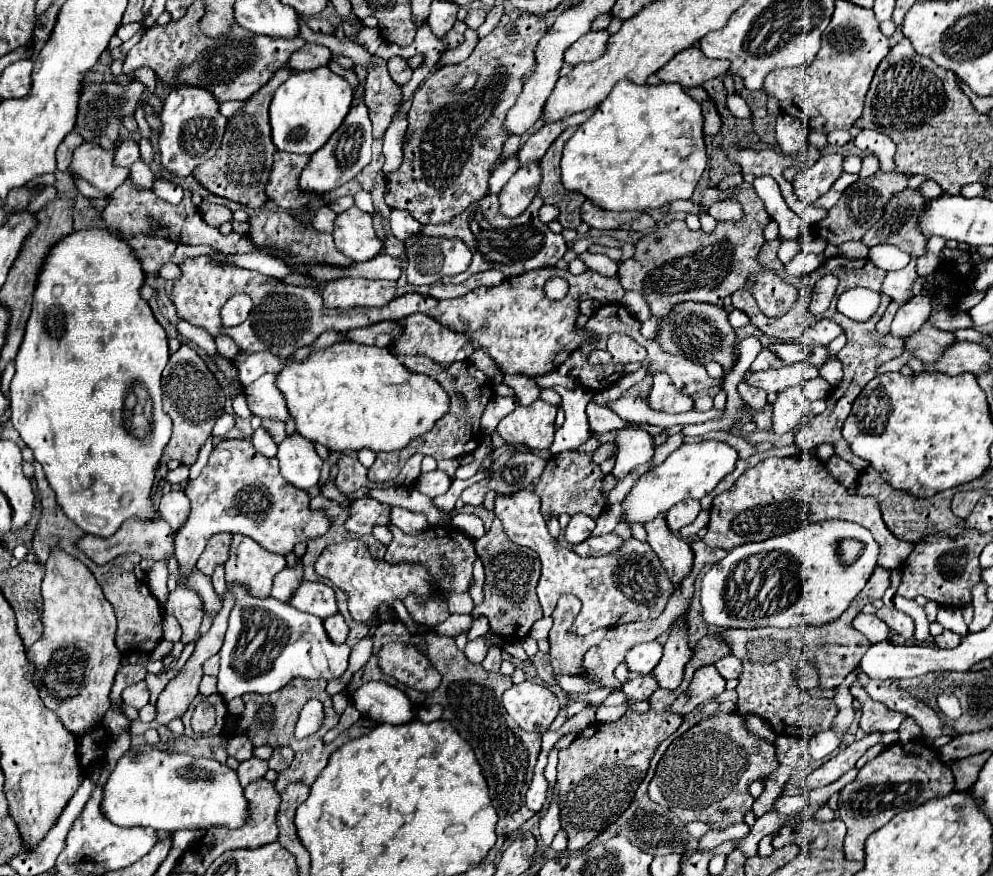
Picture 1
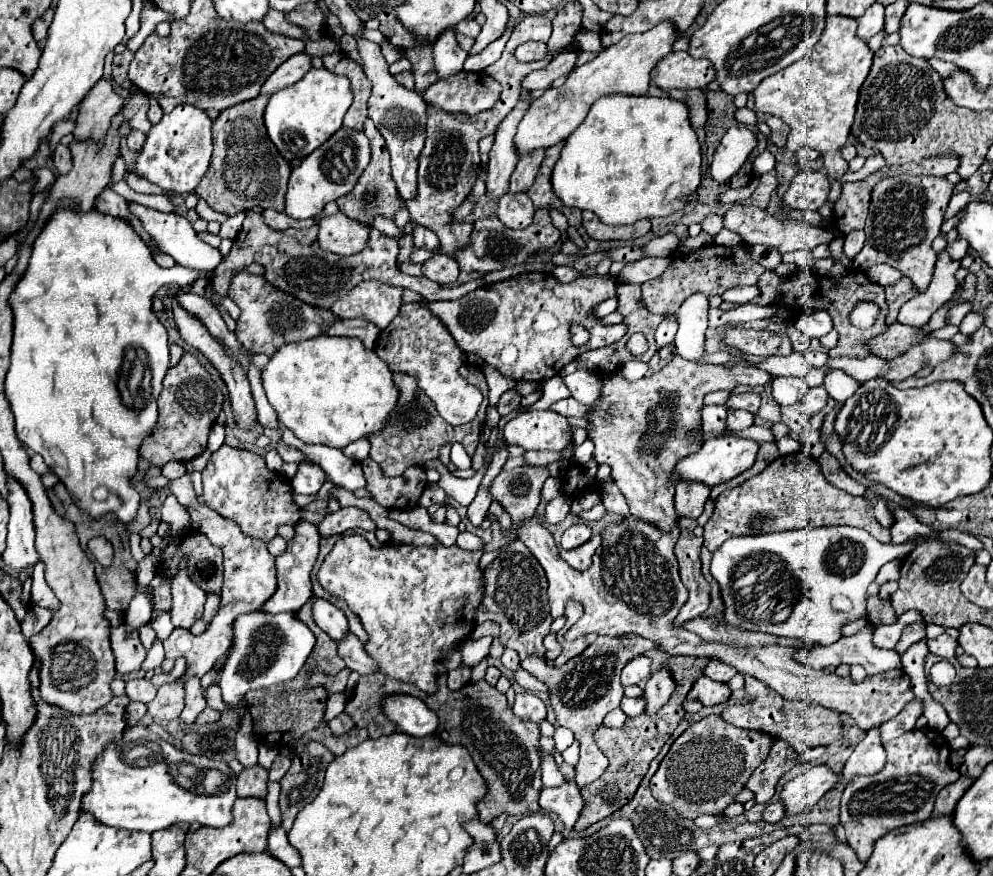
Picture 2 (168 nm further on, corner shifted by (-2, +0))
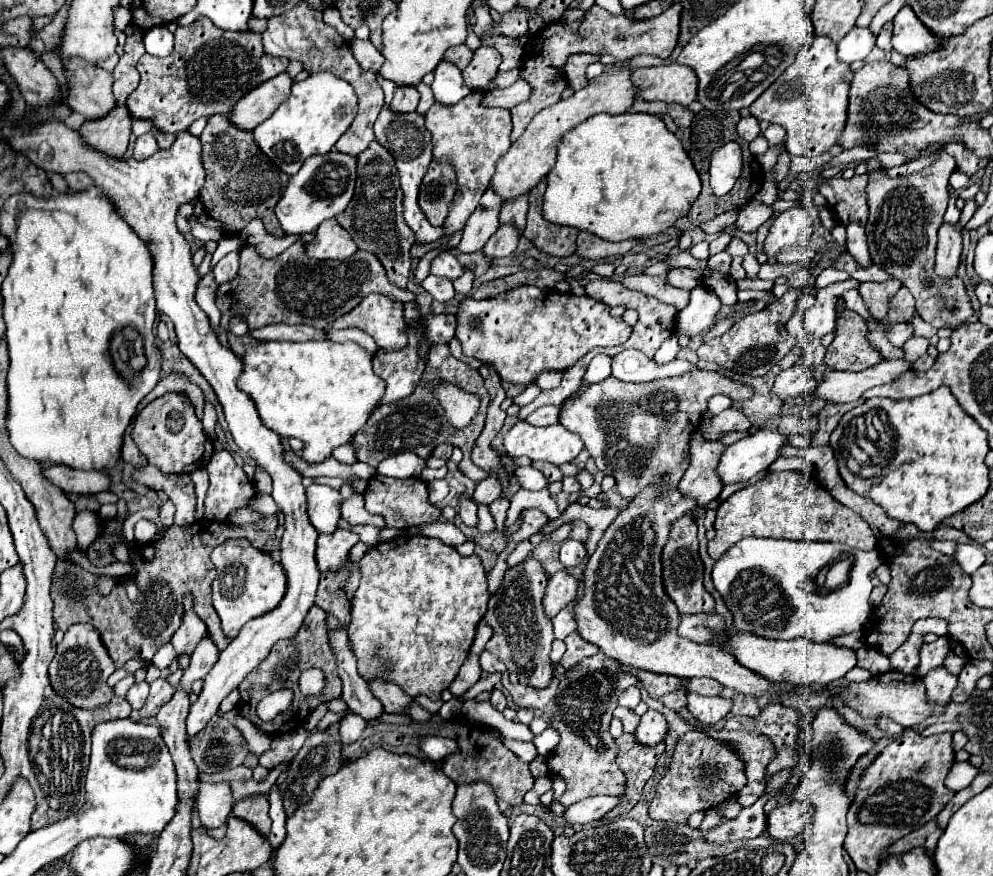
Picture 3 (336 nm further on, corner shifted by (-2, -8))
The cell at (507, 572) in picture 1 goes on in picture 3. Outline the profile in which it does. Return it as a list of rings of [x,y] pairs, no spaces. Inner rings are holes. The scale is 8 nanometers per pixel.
[[[522,561],[514,569],[506,571],[498,593],[490,597],[488,611],[484,615],[484,621],[494,629],[494,635],[484,649],[496,655],[508,667],[508,671],[516,671],[520,685],[528,685],[534,689],[548,687],[548,681],[552,681],[554,677],[548,657],[554,641],[552,621],[546,617],[542,607],[546,583],[548,577],[538,561]]]

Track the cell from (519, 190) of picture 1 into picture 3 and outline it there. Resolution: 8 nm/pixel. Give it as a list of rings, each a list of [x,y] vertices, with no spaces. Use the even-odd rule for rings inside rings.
[[[500,225],[500,229],[488,239],[488,243],[482,247],[484,257],[500,259],[508,257],[518,245],[518,231],[514,225]]]

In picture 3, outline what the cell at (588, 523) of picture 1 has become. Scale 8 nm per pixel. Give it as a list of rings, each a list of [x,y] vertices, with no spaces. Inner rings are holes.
[[[564,541],[562,543],[562,549],[560,549],[560,561],[566,569],[572,569],[572,567],[578,567],[586,557],[586,549],[584,549],[584,543],[582,541]]]

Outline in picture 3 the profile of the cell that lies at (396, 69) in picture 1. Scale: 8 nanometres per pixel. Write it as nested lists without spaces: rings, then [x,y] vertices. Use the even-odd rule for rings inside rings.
[[[398,87],[390,103],[390,109],[394,113],[412,113],[416,111],[418,99],[420,99],[420,93],[416,91],[416,87]]]

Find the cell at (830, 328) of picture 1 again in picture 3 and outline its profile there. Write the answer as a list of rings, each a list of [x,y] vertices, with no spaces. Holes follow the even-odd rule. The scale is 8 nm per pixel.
[[[854,278],[818,289],[816,303],[806,311],[806,329],[816,337],[824,337],[836,327],[836,296],[851,289],[858,289],[860,282]]]

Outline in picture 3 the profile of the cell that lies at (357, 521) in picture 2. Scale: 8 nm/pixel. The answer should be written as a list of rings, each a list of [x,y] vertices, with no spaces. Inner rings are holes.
[[[336,529],[334,535],[320,535],[316,541],[316,563],[320,571],[338,573],[346,563],[350,549],[358,543],[358,535],[348,529]]]

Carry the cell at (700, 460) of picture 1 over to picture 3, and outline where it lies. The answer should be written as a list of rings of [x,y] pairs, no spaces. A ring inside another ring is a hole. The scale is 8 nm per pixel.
[[[760,429],[754,435],[728,445],[718,463],[722,483],[748,481],[756,473],[768,469],[786,445],[788,439],[772,429]]]

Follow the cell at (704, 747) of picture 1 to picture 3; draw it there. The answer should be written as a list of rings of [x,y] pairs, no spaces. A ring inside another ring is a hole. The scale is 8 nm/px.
[[[688,731],[678,739],[672,763],[656,785],[656,795],[650,803],[648,815],[654,821],[674,821],[684,825],[694,811],[708,811],[720,805],[736,795],[744,785],[744,763],[728,745],[708,737],[702,731]]]

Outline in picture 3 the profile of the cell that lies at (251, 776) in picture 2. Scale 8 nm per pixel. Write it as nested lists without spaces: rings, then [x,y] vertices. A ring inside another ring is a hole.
[[[252,795],[244,801],[238,801],[232,811],[238,819],[250,823],[260,835],[270,835],[270,817],[268,817],[268,797],[266,795]]]

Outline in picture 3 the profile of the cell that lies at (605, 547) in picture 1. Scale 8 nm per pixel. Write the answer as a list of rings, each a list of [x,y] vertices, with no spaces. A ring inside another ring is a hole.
[[[560,571],[550,577],[548,589],[546,589],[546,595],[542,601],[544,611],[548,613],[550,619],[554,619],[558,615],[558,611],[564,609],[574,599],[576,589],[578,589],[578,579],[574,579],[566,571]]]

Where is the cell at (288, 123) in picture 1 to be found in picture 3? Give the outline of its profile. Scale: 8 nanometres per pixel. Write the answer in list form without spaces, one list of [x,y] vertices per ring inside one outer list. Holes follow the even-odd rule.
[[[316,73],[294,83],[290,97],[254,131],[254,141],[270,161],[288,175],[300,171],[302,163],[312,155],[330,153],[336,141],[346,133],[356,117],[358,101],[350,83],[332,73]]]

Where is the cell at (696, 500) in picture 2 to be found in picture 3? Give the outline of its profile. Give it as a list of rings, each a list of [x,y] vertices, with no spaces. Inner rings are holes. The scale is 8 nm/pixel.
[[[700,431],[692,433],[690,467],[686,469],[678,487],[684,495],[694,497],[700,507],[716,499],[724,487],[724,483],[720,483],[720,475],[716,473],[716,465],[724,449],[726,449],[724,443],[704,441],[700,437]]]

